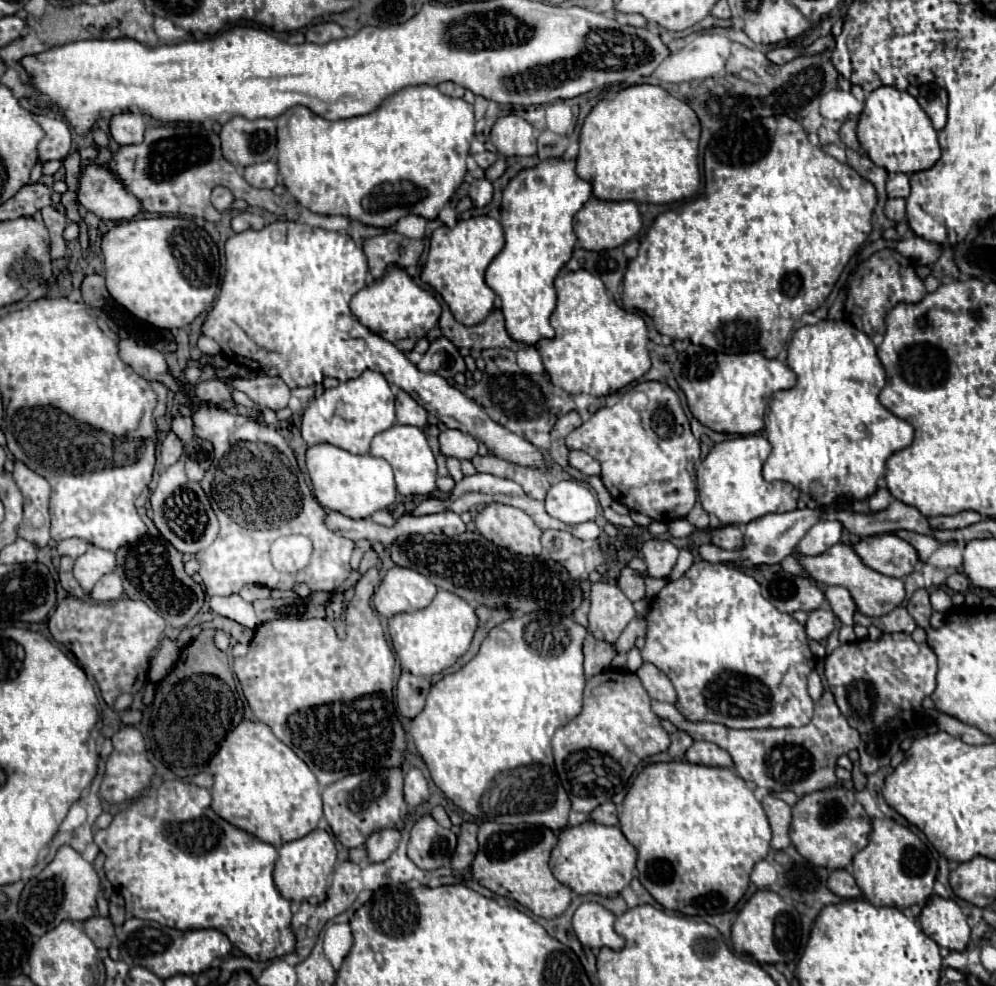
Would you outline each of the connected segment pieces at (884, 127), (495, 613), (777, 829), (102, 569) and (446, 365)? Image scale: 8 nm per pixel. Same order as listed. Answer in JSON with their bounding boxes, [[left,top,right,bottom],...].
[[857,87,941,175],[455,605,511,667],[761,795,791,849],[73,545,117,591],[417,337,465,379]]

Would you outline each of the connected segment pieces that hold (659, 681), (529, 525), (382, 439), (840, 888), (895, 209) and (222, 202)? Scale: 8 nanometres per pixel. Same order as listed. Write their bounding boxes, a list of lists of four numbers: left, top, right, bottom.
[[637,663,677,703],[473,503,541,555],[371,425,437,495],[827,869,861,899],[885,199,905,223],[211,187,233,211]]

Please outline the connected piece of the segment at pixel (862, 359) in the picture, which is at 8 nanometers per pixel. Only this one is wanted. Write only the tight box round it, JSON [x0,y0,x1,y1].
[763,319,913,503]

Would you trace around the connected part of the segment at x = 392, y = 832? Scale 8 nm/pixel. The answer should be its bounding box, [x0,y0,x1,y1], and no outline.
[365,829,401,863]

